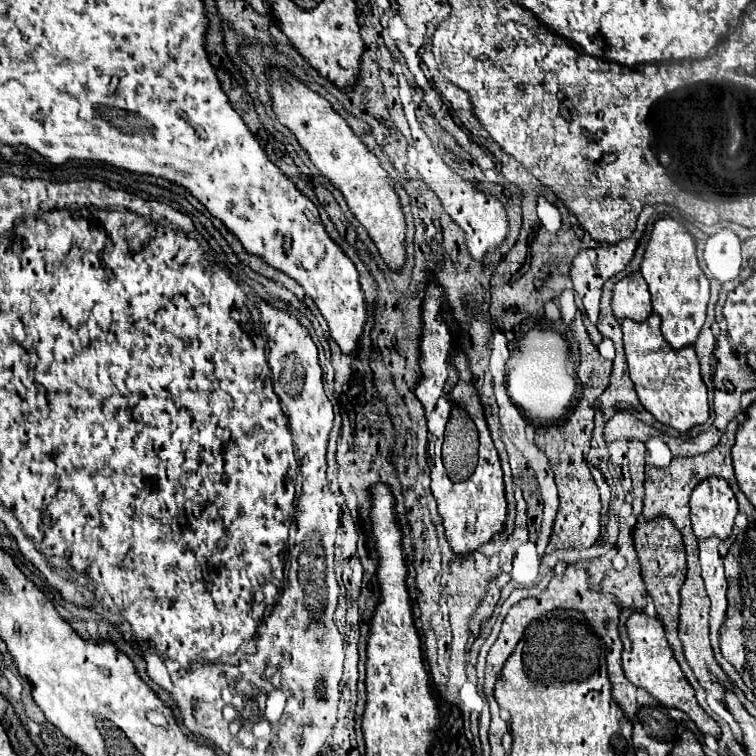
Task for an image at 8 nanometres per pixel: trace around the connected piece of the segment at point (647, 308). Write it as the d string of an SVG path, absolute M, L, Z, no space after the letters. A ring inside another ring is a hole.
M633 272L615 284L611 308L619 320L647 320L647 316L651 314L651 298L647 284L639 272Z

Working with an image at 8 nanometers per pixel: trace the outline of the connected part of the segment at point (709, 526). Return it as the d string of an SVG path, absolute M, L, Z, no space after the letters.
M721 478L703 480L689 500L693 532L699 540L717 536L727 540L733 532L733 520L737 516L737 500L729 484Z

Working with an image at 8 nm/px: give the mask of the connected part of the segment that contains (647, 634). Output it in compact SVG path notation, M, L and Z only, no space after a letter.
M621 612L621 622L619 622L619 636L623 642L623 672L625 678L647 690L655 700L659 700L667 708L677 708L683 710L703 734L719 736L719 724L697 704L695 694L691 684L685 680L677 660L673 658L673 650L669 648L665 634L663 634L663 624L659 618L651 618L645 612Z

